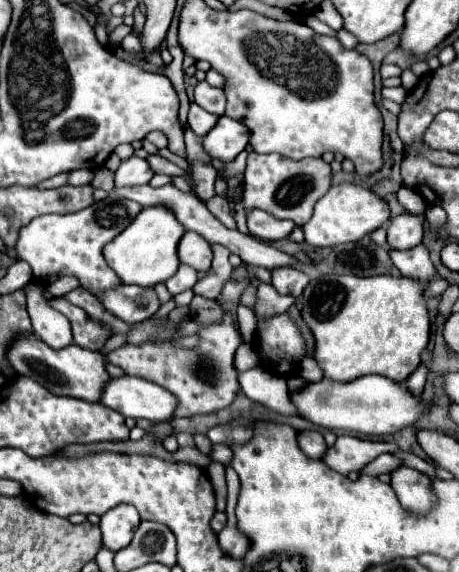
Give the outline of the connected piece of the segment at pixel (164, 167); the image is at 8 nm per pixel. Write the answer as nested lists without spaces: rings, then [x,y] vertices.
[[[150,155],[148,157],[148,163],[150,167],[156,171],[156,173],[164,173],[164,175],[174,175],[174,177],[186,177],[186,171],[180,169],[178,165],[174,165],[172,161],[160,157],[160,155]]]

